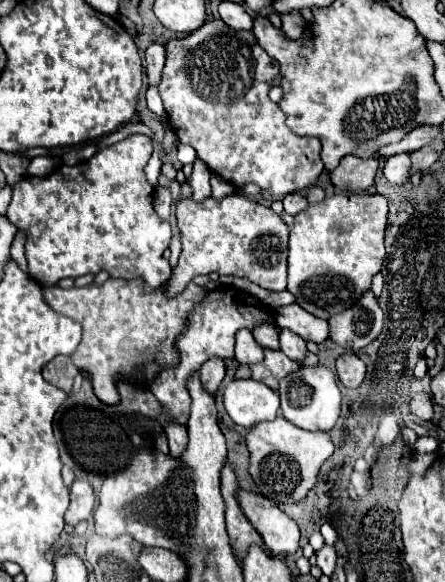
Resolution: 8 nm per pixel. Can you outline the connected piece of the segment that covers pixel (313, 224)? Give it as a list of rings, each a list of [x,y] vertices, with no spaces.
[[[333,194],[317,204],[309,204],[289,226],[289,284],[287,290],[309,314],[327,320],[331,314],[353,306],[363,290],[369,290],[373,276],[385,258],[383,234],[387,226],[387,198],[371,194]]]

